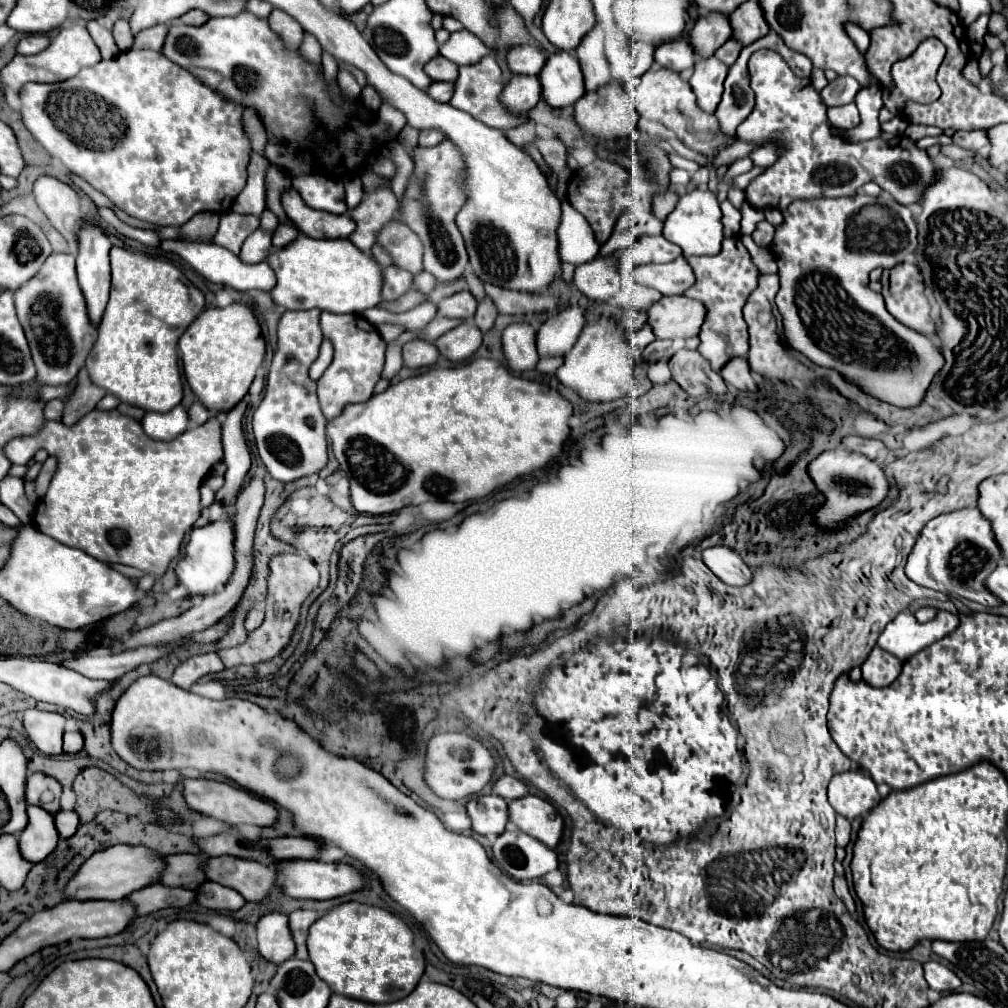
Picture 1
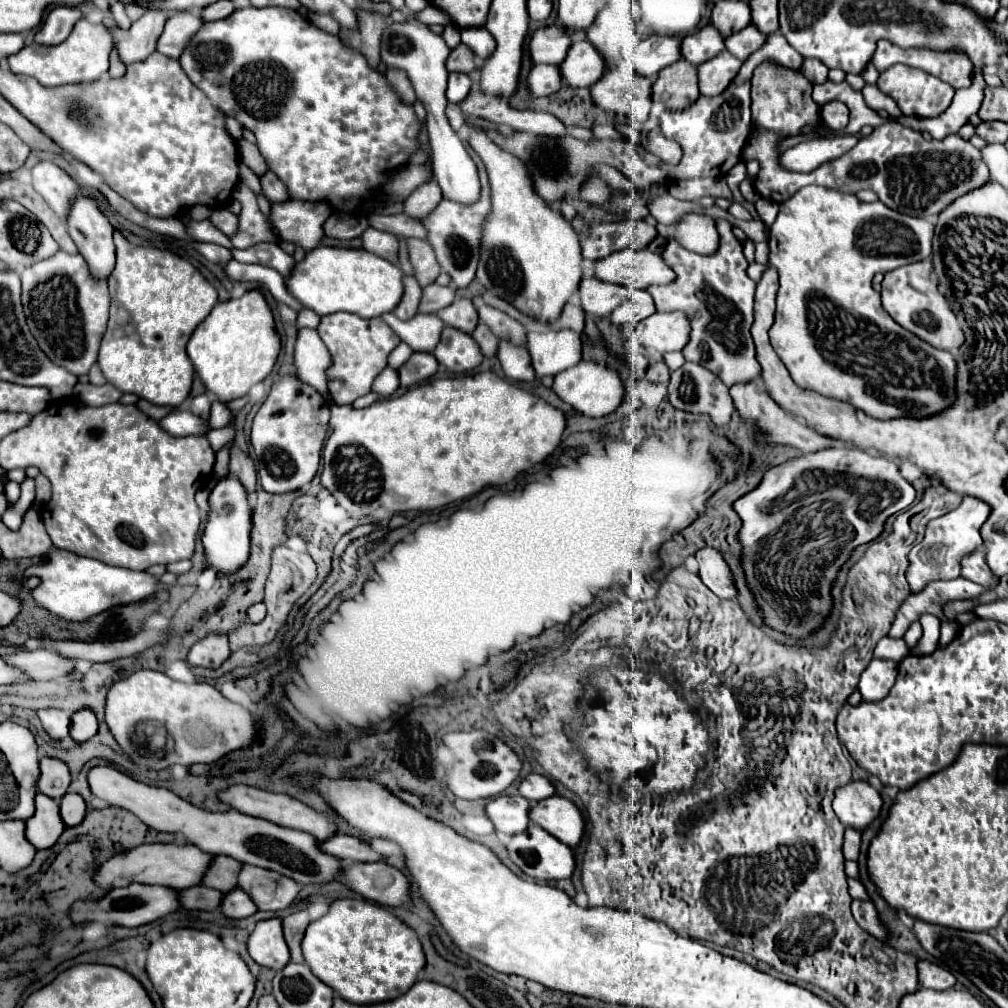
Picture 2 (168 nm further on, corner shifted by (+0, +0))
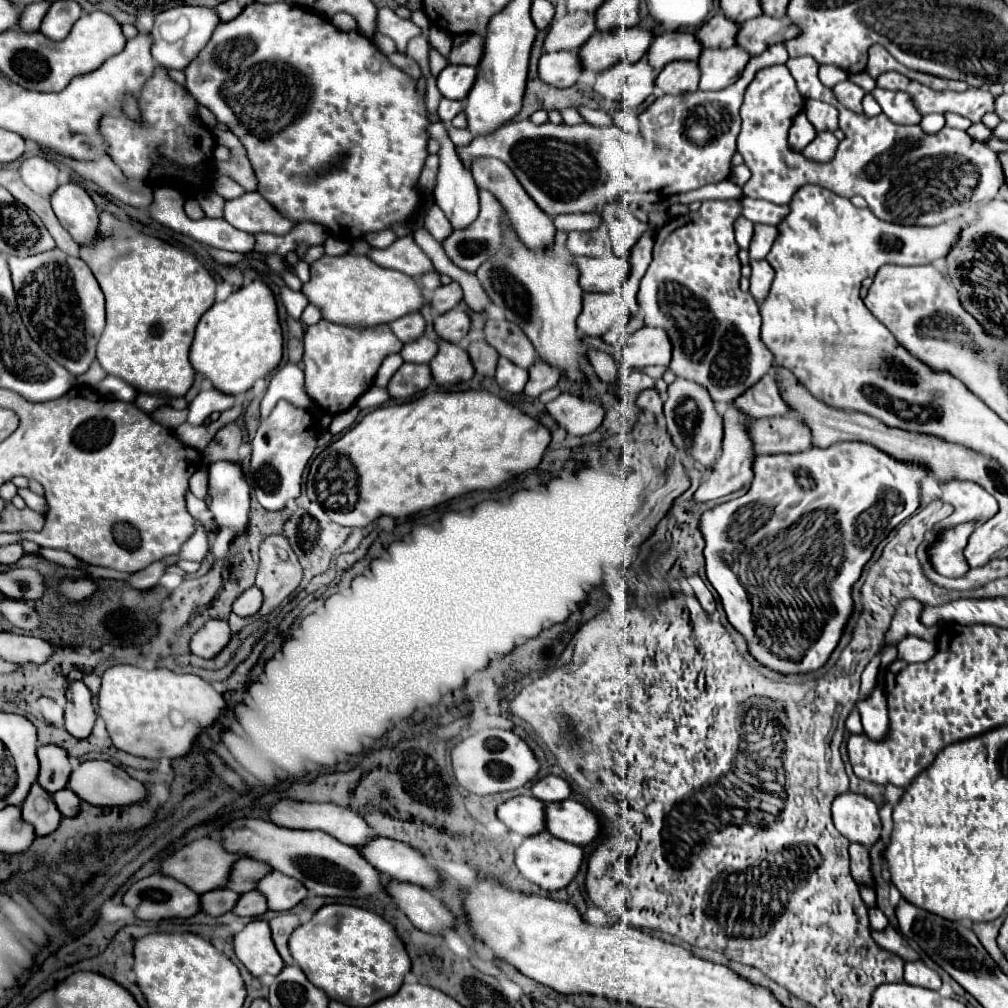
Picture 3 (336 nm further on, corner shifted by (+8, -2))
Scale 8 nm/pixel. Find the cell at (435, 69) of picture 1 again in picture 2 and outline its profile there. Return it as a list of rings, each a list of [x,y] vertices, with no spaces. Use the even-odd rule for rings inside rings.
[[[460,43],[456,49],[452,49],[452,53],[446,61],[446,67],[448,67],[448,71],[460,71],[460,73],[472,73],[478,69],[472,49],[466,47],[464,43]]]

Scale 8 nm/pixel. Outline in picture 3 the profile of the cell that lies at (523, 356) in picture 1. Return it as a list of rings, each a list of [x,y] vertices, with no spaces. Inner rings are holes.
[[[500,357],[498,367],[496,367],[496,381],[502,389],[510,393],[520,393],[528,381],[528,371],[514,365],[506,357]]]

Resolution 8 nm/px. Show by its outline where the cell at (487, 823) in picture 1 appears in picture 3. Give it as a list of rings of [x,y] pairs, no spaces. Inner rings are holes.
[[[512,797],[496,809],[498,819],[508,827],[508,831],[520,833],[524,837],[544,831],[544,803],[530,797]]]

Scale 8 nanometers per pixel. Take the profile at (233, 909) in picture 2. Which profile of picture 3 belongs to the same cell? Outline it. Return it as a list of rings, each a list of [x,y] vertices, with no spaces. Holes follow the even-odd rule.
[[[248,891],[248,893],[242,893],[240,899],[236,901],[232,913],[234,915],[240,915],[240,917],[258,917],[266,911],[266,901],[264,897],[258,893],[258,891]]]

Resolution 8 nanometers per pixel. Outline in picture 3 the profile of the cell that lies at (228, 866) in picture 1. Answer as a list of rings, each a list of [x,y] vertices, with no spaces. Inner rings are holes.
[[[274,871],[258,881],[256,891],[266,897],[270,911],[288,911],[308,895],[308,889],[304,885],[298,885],[298,881],[292,877],[282,877],[282,873]]]

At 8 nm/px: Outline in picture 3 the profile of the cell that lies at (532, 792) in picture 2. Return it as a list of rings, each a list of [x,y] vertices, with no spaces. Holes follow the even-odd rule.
[[[546,775],[542,779],[538,779],[532,787],[530,787],[532,797],[538,797],[544,803],[552,803],[552,801],[562,801],[568,799],[570,795],[570,785],[556,775]]]

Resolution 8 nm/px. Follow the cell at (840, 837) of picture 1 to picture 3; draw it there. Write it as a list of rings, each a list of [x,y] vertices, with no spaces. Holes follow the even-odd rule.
[[[850,843],[848,855],[850,855],[850,873],[852,873],[852,877],[858,883],[872,883],[872,877],[870,877],[870,859],[868,859],[866,847]]]

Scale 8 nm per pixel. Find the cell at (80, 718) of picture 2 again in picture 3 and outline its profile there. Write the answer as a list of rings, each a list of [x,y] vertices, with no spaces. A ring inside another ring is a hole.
[[[76,681],[66,693],[66,713],[64,713],[64,729],[72,737],[88,737],[96,719],[94,705],[92,705],[92,695],[86,689],[84,683]]]

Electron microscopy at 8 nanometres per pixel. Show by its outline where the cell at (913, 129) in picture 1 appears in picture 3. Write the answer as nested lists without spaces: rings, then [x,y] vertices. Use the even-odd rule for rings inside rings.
[[[983,123],[972,124],[967,129],[967,133],[978,142],[984,142],[986,139],[992,137],[992,130]]]

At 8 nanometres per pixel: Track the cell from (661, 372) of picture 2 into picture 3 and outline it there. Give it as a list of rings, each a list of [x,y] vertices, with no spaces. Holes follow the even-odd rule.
[[[656,389],[642,391],[637,397],[636,405],[641,410],[652,412],[654,416],[658,416],[663,412],[663,400]]]

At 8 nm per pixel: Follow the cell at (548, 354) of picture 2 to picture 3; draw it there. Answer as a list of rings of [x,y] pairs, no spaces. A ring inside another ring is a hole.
[[[540,359],[528,369],[528,373],[530,373],[530,379],[526,383],[524,393],[530,397],[538,397],[542,391],[550,389],[560,379],[560,369],[546,361],[540,361]]]

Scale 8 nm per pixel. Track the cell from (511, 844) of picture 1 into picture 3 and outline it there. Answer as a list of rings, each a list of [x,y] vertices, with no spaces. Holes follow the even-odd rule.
[[[540,831],[532,837],[526,837],[516,849],[514,849],[514,861],[518,871],[532,883],[540,885],[546,891],[556,891],[566,887],[574,875],[578,873],[582,865],[582,847],[566,843],[562,839],[556,839],[548,831]]]

